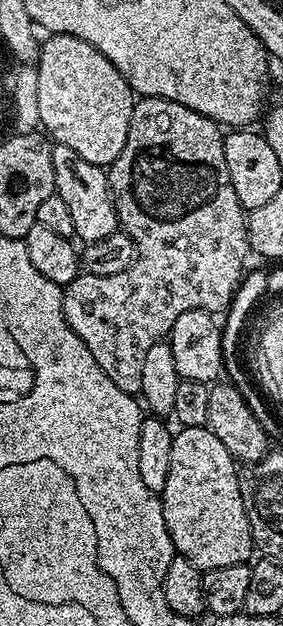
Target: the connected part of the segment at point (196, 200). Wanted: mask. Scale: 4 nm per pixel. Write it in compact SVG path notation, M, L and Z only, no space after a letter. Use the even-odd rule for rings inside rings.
M157 96L137 99L133 103L130 114L130 130L124 134L122 154L116 156L116 161L107 169L107 174L108 185L112 191L112 201L116 207L116 218L122 231L133 240L133 245L136 248L135 260L128 269L110 277L89 274L76 276L74 282L63 285L62 310L70 330L74 330L74 334L78 334L78 338L82 338L82 342L86 342L86 350L90 350L90 354L94 354L94 362L98 362L98 366L102 366L106 378L110 378L110 382L114 382L114 386L118 386L118 390L136 394L139 393L142 386L142 361L146 358L150 346L161 343L171 333L174 322L178 322L178 317L181 314L186 314L186 310L202 310L203 312L220 314L231 305L232 298L236 295L236 290L240 287L242 277L245 275L244 259L250 256L248 221L246 210L238 202L238 194L234 194L234 186L230 182L230 170L226 170L226 150L224 149L224 132L221 125L202 114L198 114L198 110L190 110L190 106L182 106L182 102L174 102Z

